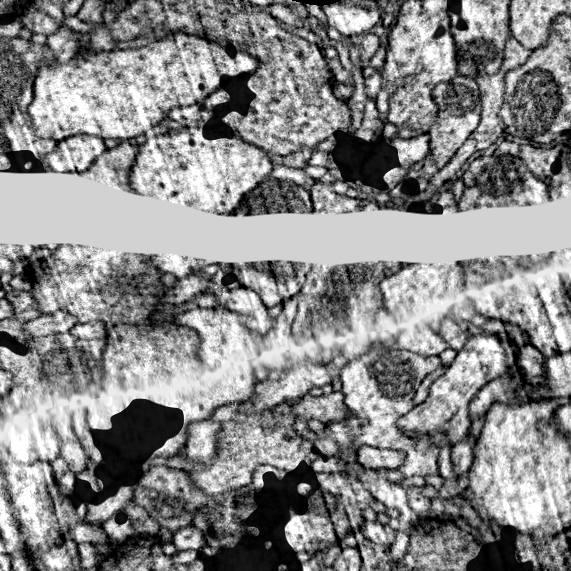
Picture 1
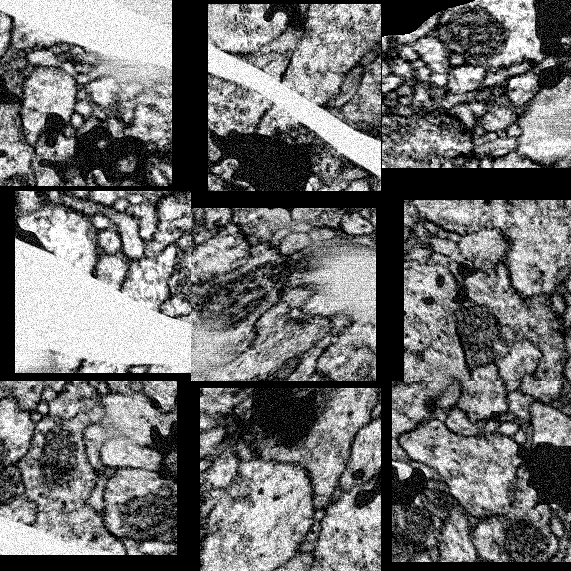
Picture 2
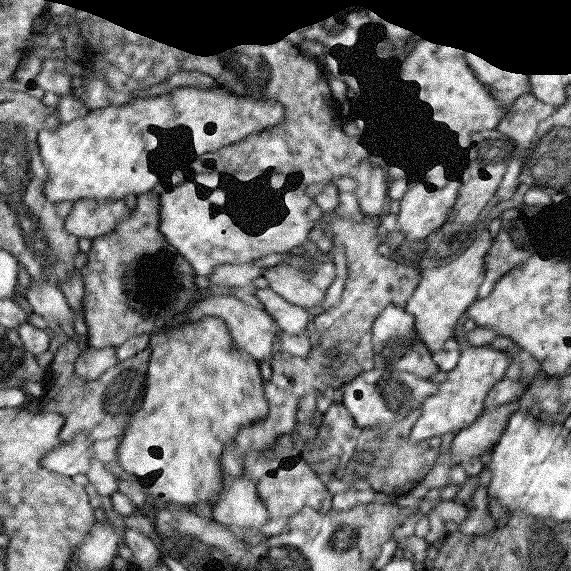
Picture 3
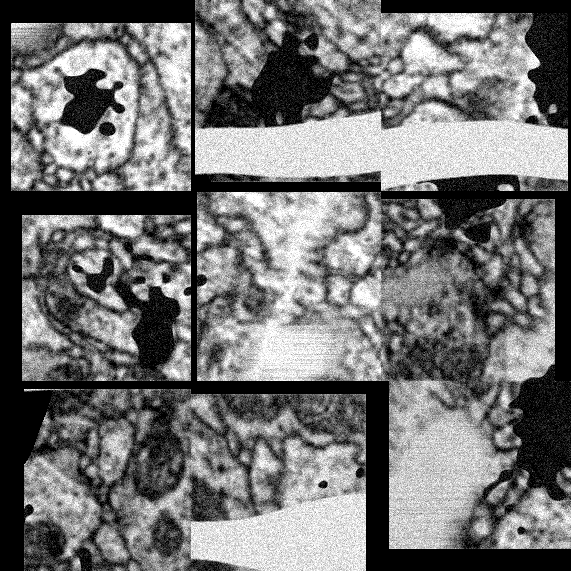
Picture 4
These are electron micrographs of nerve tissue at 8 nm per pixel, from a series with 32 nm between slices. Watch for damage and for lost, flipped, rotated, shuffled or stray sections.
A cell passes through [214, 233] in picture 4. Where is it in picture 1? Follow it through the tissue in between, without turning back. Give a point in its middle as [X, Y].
[202, 437]

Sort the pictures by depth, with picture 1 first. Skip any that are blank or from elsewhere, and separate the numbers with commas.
1, 2, 3, 4

